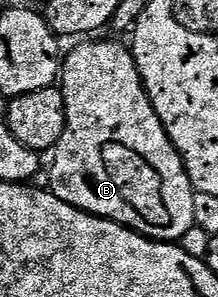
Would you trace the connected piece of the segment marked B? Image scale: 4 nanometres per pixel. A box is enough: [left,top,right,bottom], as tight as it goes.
[48,40,196,243]

